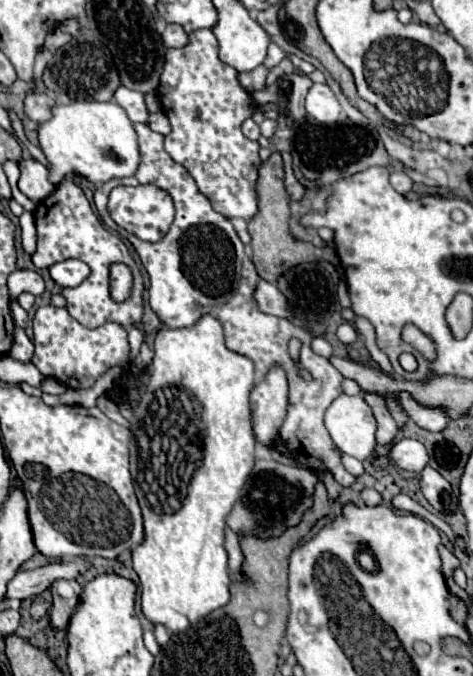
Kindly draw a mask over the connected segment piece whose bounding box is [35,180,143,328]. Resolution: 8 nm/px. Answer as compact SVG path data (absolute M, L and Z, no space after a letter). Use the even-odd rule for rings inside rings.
M63 180L51 196L47 196L39 204L39 214L35 212L35 222L45 224L45 234L41 234L39 228L39 246L41 246L41 264L49 266L53 262L65 260L65 258L79 258L91 268L91 274L87 280L79 284L79 288L63 288L63 298L67 300L69 314L81 322L85 328L97 328L105 322L119 322L125 328L135 326L141 322L143 316L143 278L141 270L137 268L135 260L131 258L131 252L121 242L121 238L113 236L105 226L99 222L99 218L93 214L89 200L85 198L83 190L73 180ZM111 262L125 262L133 272L133 294L125 304L115 304L109 296L109 264Z

